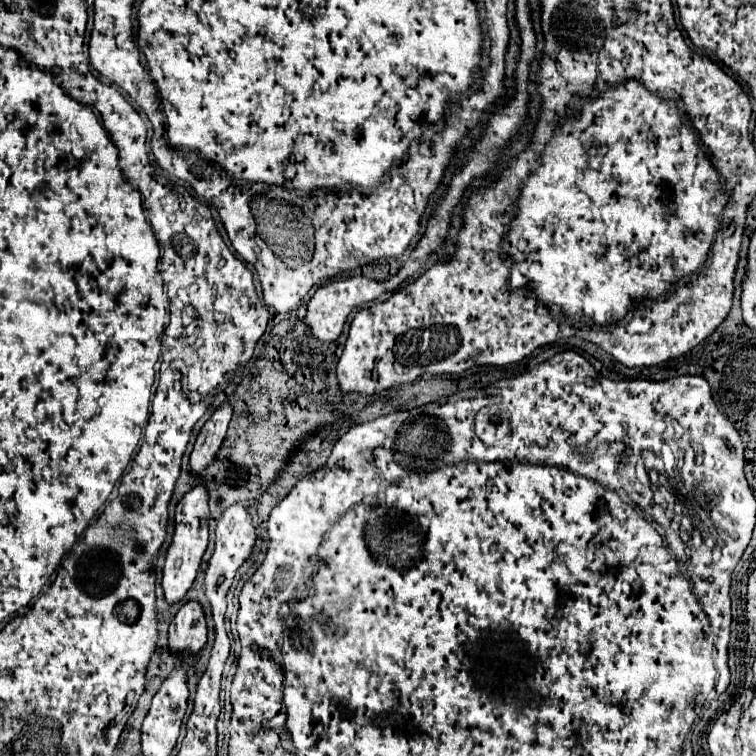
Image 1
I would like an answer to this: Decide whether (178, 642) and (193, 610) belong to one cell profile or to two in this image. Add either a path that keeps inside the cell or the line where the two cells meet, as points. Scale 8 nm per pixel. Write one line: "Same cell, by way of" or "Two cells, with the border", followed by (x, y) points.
Same cell, by way of (185, 626)

